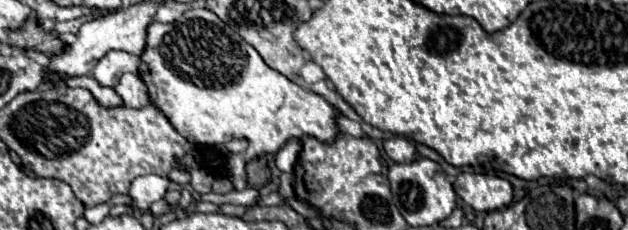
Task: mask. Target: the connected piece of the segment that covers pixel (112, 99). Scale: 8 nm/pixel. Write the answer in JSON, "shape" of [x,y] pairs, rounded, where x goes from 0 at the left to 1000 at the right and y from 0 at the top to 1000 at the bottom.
{"shape":[[[115,335],[115,343],[96,352],[96,361],[108,370],[108,378],[134,378],[134,387],[140,387],[140,396],[153,422],[153,439],[156,439],[159,457],[166,457],[166,465],[194,457],[194,430],[185,413],[182,387],[172,387],[172,378],[156,370],[146,335]]]}

